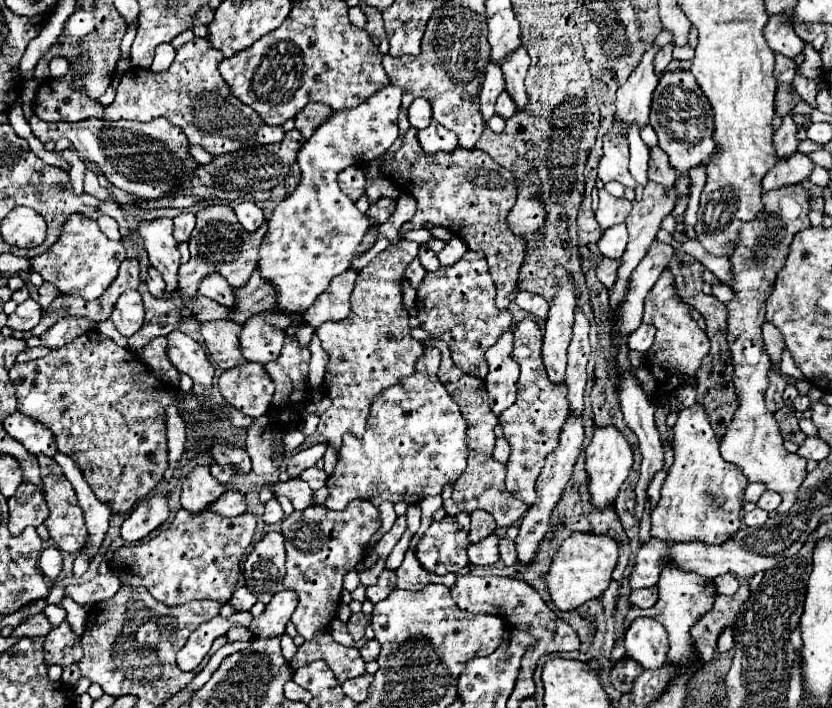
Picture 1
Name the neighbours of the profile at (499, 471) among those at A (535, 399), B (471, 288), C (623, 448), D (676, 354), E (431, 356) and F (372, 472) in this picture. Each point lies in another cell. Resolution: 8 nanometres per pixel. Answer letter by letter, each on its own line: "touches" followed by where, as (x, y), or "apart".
A: touches (509, 491)
B: touches (453, 360)
C: apart
D: apart
E: touches (440, 356)
F: touches (465, 421)

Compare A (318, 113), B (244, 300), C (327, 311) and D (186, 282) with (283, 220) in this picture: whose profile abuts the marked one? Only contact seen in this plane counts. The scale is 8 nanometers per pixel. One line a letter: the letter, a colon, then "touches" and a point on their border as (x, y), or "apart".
A: touches (319, 125)
B: touches (270, 284)
C: touches (323, 291)
D: touches (261, 243)

